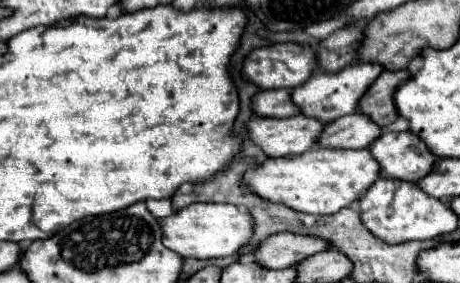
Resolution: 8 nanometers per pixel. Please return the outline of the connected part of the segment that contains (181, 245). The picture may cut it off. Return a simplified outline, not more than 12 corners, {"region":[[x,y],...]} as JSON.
{"region":[[192,203],[160,219],[180,257],[236,253],[252,235],[248,211]]}

